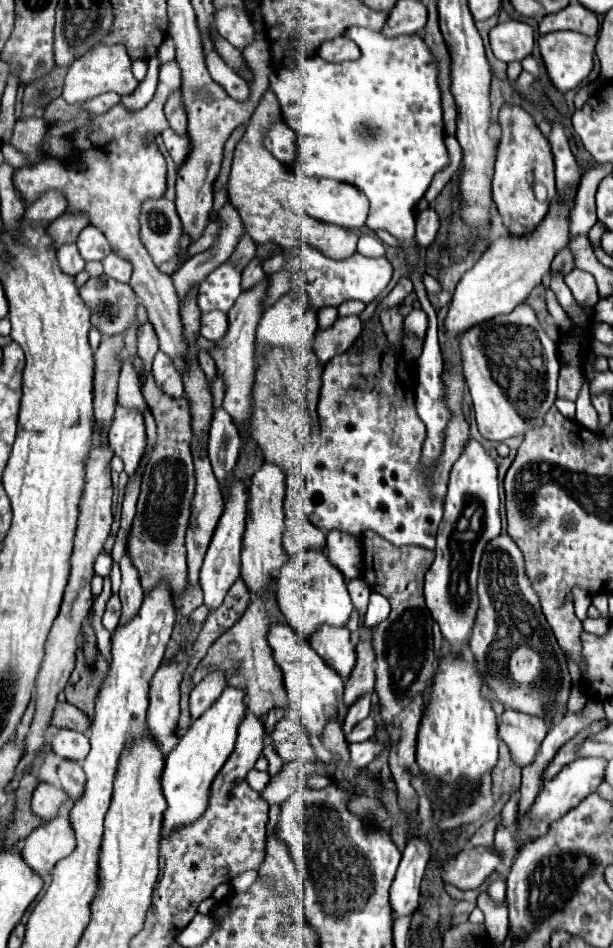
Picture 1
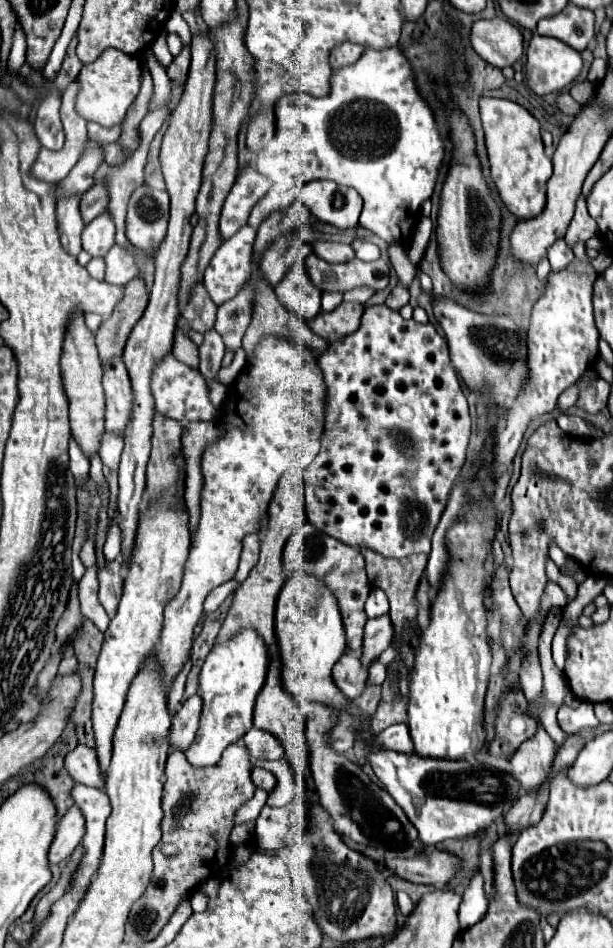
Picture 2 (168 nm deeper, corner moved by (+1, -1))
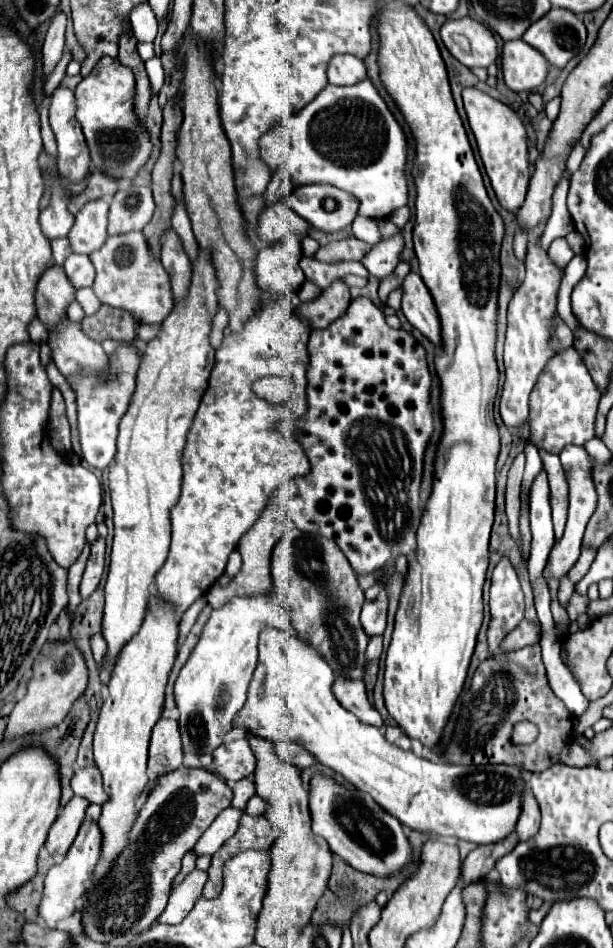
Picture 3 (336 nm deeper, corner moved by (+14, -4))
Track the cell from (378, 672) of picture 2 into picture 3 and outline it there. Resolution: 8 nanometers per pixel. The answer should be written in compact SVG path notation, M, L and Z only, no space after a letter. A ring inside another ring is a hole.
M370 636L370 644L366 650L366 658L380 658L382 654L382 636Z

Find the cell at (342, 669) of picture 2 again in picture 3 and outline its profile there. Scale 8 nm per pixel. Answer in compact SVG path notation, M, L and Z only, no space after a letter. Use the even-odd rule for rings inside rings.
M336 678L332 690L334 690L336 700L342 704L342 708L346 708L348 712L356 714L360 722L370 724L370 726L376 726L376 728L386 726L384 720L382 720L382 716L380 716L380 714L374 710L374 706L368 702L364 682L346 680L346 678Z

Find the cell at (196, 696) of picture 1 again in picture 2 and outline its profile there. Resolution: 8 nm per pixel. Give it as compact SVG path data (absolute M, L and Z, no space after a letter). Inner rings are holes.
M195 693L191 695L183 707L173 715L173 723L171 723L171 733L169 733L169 743L173 749L185 751L199 727L199 715L201 715L201 695Z

